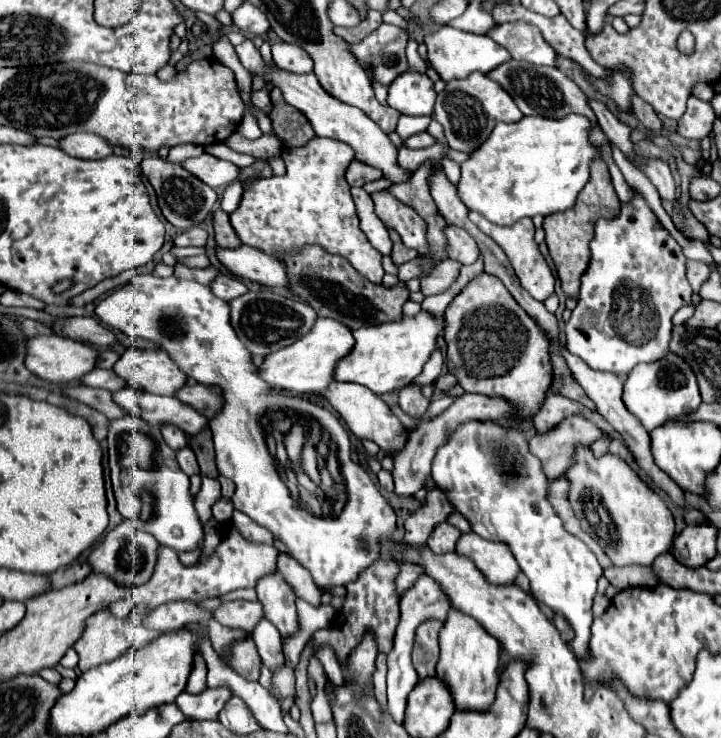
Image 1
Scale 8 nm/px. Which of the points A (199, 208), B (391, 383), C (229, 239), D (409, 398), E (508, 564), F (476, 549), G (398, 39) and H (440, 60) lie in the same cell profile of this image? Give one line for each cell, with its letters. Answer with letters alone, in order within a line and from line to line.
A
B
C
D
E F
G
H

